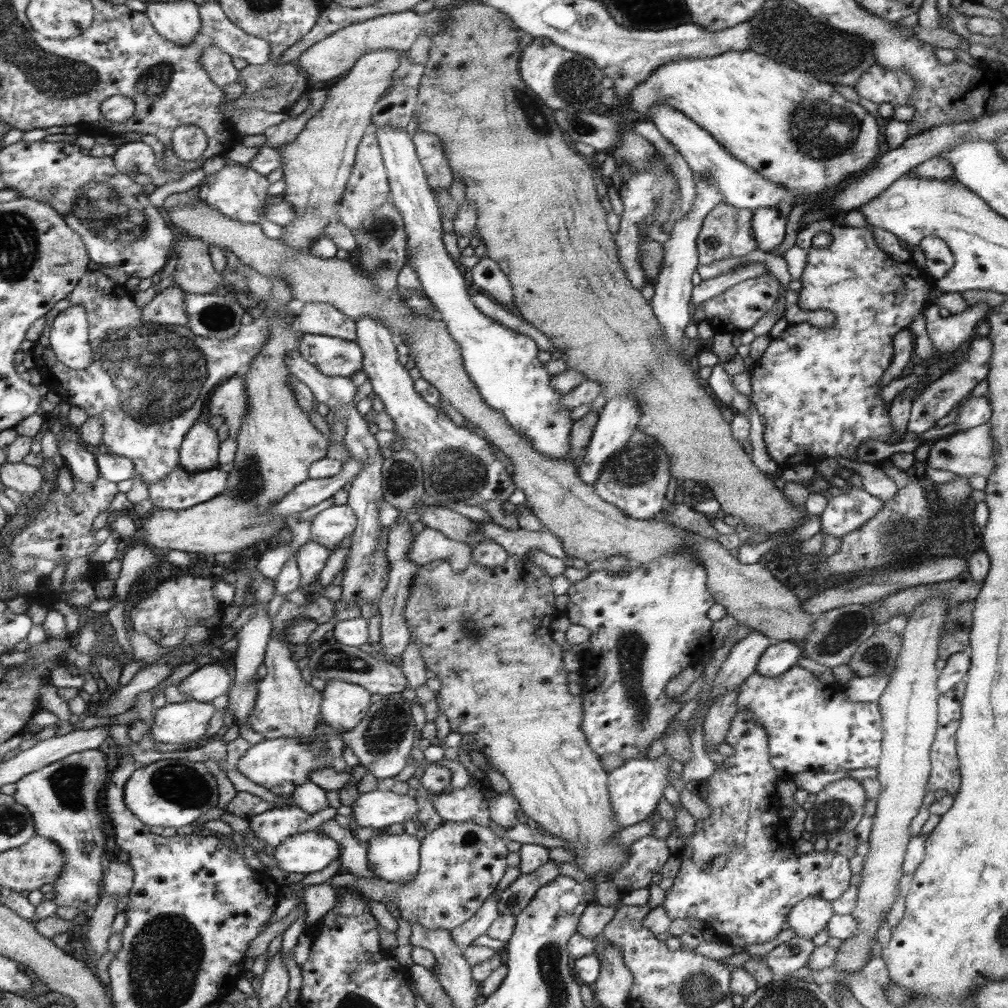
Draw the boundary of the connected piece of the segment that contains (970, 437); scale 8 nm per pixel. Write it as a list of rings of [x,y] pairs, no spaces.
[[[982,424],[982,426],[974,427],[968,430],[958,431],[953,435],[943,438],[936,438],[931,441],[929,457],[926,462],[923,462],[918,471],[922,467],[932,467],[937,470],[948,470],[954,472],[960,477],[970,476],[985,476],[988,477],[993,473],[995,466],[995,458],[993,457],[993,450],[995,450],[995,442],[991,439],[990,424]]]

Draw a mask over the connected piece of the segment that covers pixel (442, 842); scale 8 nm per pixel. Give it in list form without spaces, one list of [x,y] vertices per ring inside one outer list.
[[[444,821],[421,840],[421,868],[413,881],[391,885],[382,879],[344,872],[331,877],[329,882],[334,889],[357,888],[366,899],[384,905],[390,903],[393,890],[398,897],[394,903],[404,920],[414,920],[430,930],[452,931],[472,918],[496,890],[508,866],[506,856],[506,842],[494,836],[491,829],[476,822]]]

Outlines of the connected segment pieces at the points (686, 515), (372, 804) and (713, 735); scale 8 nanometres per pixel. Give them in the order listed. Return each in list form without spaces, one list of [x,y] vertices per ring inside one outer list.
[[[686,503],[670,504],[664,512],[665,520],[671,525],[685,528],[706,538],[716,539],[716,536],[720,535],[710,524],[709,515],[688,507]]]
[[[378,788],[359,794],[351,809],[358,826],[386,830],[391,824],[402,825],[406,820],[416,821],[419,806],[414,797]]]
[[[738,687],[734,691],[728,691],[720,697],[716,697],[714,705],[708,709],[703,726],[703,739],[705,750],[716,751],[716,745],[726,742],[732,719],[738,712]]]

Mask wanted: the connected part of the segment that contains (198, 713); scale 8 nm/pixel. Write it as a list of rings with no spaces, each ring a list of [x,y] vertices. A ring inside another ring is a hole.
[[[190,700],[181,704],[166,704],[158,708],[154,713],[153,723],[149,726],[152,738],[155,742],[166,744],[188,744],[194,740],[200,740],[206,734],[206,726],[214,714],[211,703],[202,703]]]

